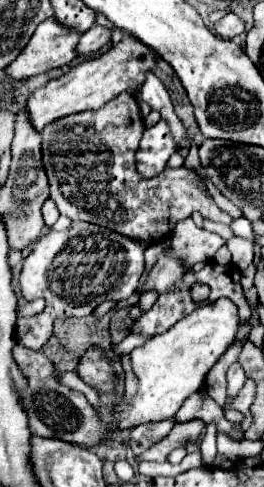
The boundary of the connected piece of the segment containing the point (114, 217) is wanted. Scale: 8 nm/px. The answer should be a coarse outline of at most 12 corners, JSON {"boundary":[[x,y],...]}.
{"boundary":[[135,97],[41,133],[61,215],[145,245],[199,211],[185,167],[145,179]]}

